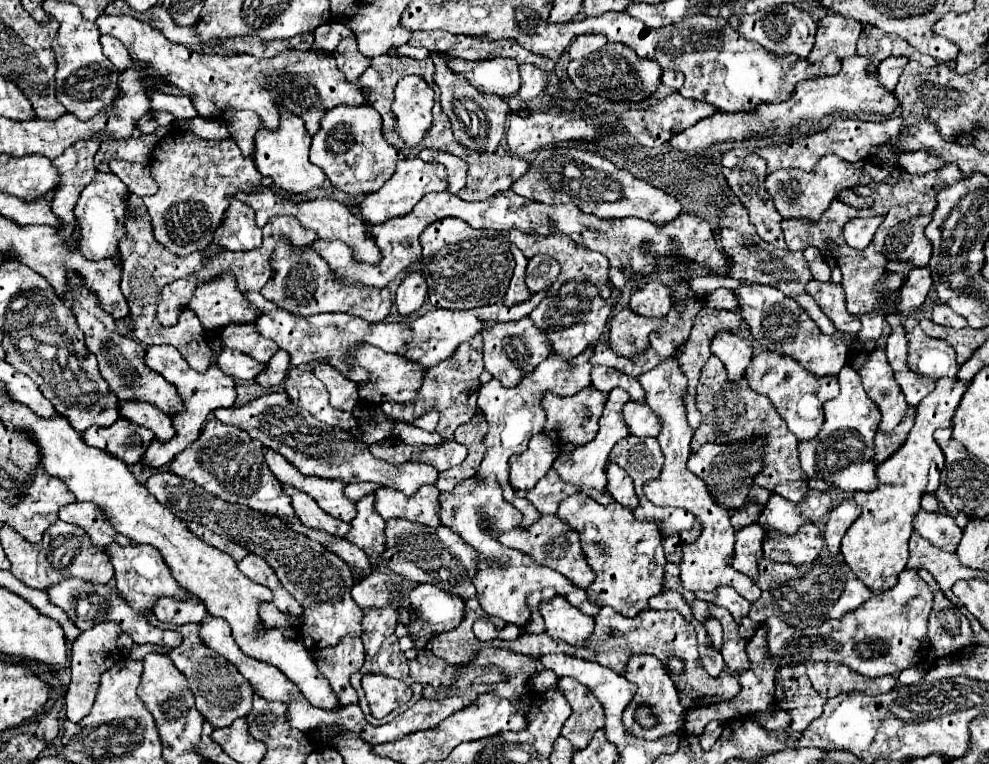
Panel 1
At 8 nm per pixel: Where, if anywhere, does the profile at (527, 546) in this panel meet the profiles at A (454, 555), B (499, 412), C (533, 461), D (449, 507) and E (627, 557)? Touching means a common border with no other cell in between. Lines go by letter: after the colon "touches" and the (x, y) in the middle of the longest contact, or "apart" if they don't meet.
A: apart
B: touches (531, 524)
C: apart
D: touches (541, 564)
E: touches (580, 547)

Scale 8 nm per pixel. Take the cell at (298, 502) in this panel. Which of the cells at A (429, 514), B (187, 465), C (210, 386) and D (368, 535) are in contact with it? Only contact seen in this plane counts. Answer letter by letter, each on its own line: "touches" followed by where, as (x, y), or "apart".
A: apart
B: touches (290, 501)
C: apart
D: touches (349, 530)

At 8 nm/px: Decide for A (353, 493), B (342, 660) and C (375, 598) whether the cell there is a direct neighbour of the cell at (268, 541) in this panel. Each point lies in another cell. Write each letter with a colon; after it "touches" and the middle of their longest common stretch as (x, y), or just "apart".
A: apart
B: touches (337, 642)
C: touches (353, 598)

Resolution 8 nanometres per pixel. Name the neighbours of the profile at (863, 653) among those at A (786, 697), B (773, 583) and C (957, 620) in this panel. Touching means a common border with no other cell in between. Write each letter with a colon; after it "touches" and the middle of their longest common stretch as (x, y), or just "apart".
A: touches (791, 665)
B: touches (814, 625)
C: touches (930, 609)

